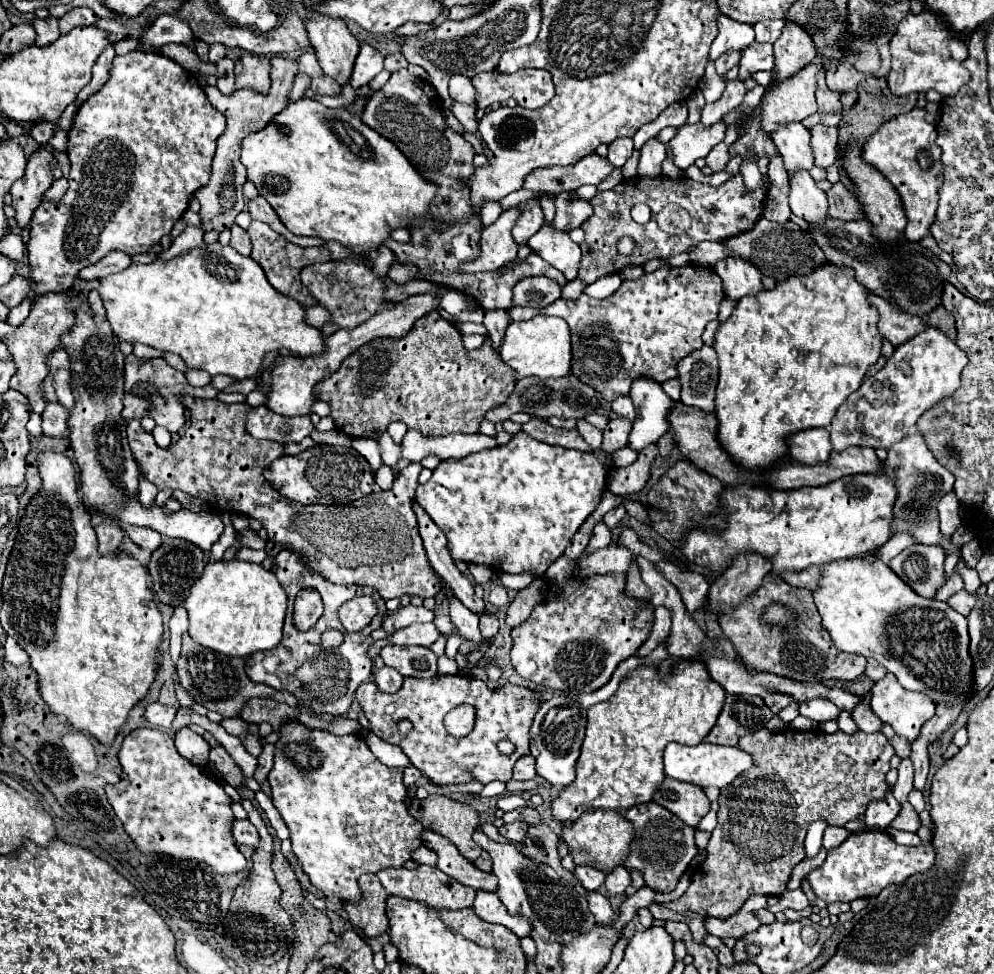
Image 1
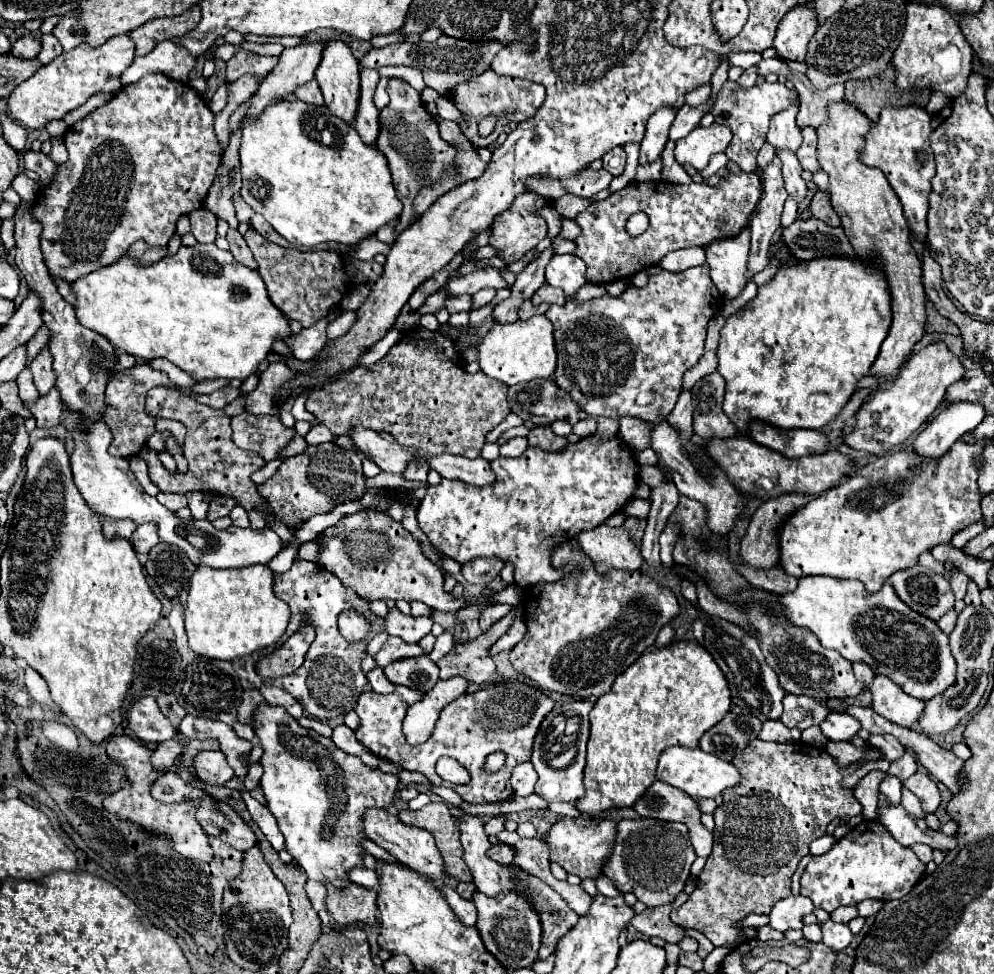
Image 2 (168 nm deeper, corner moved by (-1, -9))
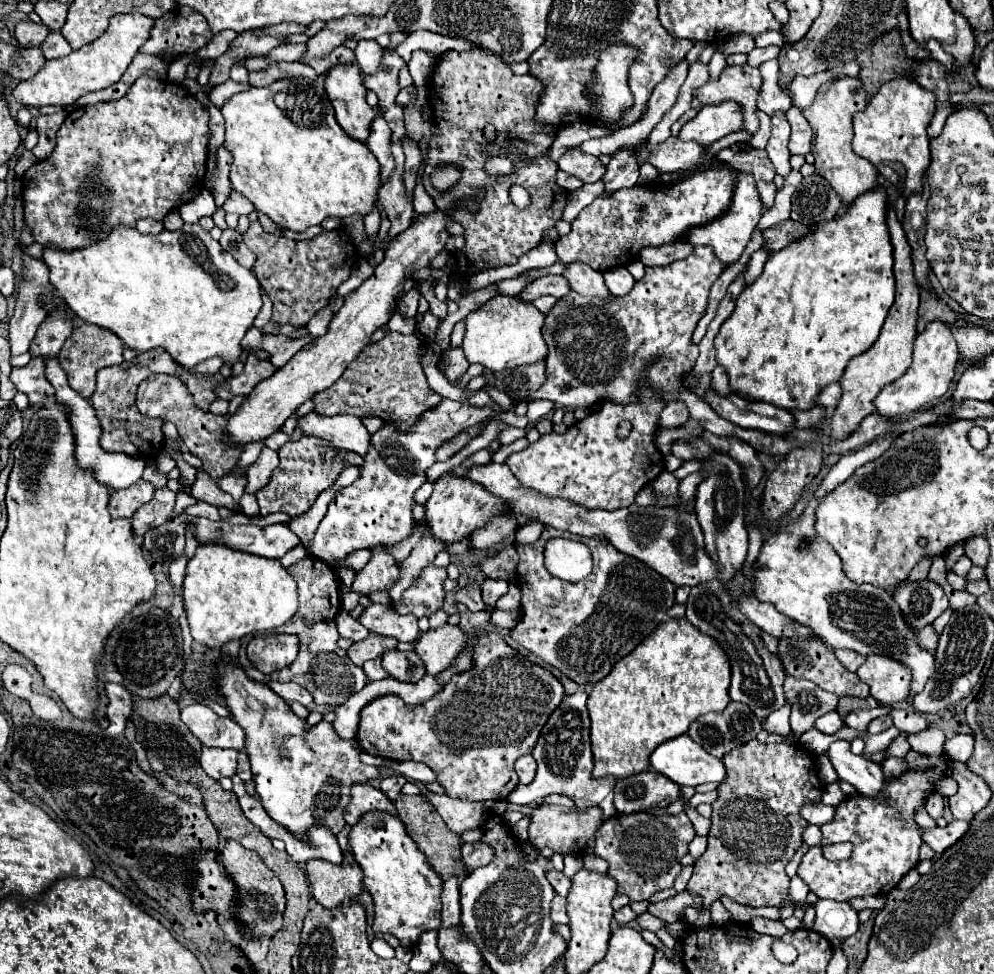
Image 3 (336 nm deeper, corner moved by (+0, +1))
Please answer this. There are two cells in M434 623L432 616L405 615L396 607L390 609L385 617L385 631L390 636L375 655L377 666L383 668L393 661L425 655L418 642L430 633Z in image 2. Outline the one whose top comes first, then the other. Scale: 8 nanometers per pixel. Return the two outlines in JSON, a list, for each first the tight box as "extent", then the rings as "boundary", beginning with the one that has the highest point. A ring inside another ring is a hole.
[{"extent":[385,607,434,643],"boundary":[[[394,607],[385,617],[385,631],[408,643],[418,643],[430,633],[434,623],[432,616],[405,615]]]},{"extent":[375,636,425,667],"boundary":[[[389,636],[387,640],[382,649],[375,655],[378,667],[386,667],[389,663],[400,659],[425,655],[424,649],[418,643],[408,643],[396,636]]]}]

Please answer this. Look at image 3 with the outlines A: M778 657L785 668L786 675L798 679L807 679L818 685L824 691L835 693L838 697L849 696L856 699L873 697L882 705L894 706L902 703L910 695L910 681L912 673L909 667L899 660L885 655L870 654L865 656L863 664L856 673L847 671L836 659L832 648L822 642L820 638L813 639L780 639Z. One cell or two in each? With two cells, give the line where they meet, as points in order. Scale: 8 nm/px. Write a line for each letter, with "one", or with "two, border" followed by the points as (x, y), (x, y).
A: two, border (856, 673), (867, 685), (870, 695)

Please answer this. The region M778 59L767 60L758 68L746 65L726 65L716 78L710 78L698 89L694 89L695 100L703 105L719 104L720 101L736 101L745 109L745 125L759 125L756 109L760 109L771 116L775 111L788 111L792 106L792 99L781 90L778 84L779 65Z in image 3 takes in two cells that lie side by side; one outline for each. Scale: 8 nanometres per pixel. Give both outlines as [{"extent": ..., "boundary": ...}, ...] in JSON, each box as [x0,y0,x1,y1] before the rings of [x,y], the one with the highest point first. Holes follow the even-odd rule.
[{"extent":[757,60,792,116],"boundary":[[[767,60],[758,67],[762,84],[757,107],[769,116],[773,115],[775,111],[786,112],[792,106],[792,99],[787,94],[785,95],[778,84],[779,65],[777,60]]]},{"extent":[694,65,762,125],"boundary":[[[726,65],[716,78],[710,78],[694,89],[695,100],[703,105],[720,101],[736,101],[745,109],[745,125],[759,125],[757,99],[762,84],[758,68],[746,65]]]}]

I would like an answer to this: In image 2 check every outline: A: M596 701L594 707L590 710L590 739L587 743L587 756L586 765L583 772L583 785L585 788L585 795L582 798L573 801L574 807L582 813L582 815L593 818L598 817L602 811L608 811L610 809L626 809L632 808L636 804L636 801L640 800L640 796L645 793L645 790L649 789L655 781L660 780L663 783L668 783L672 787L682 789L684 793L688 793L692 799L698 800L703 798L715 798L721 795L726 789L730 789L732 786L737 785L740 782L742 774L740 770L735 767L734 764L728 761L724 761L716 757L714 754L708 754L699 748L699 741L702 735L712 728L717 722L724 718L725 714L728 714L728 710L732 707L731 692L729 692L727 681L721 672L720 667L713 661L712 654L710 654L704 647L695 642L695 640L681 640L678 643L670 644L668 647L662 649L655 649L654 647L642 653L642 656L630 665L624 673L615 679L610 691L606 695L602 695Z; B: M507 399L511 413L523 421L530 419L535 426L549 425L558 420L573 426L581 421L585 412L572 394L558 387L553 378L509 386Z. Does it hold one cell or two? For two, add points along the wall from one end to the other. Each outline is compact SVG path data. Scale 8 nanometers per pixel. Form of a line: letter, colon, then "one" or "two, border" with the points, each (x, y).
A: two, border (698, 748), (690, 748), (683, 745), (668, 746), (659, 755), (655, 771), (657, 779)
B: one

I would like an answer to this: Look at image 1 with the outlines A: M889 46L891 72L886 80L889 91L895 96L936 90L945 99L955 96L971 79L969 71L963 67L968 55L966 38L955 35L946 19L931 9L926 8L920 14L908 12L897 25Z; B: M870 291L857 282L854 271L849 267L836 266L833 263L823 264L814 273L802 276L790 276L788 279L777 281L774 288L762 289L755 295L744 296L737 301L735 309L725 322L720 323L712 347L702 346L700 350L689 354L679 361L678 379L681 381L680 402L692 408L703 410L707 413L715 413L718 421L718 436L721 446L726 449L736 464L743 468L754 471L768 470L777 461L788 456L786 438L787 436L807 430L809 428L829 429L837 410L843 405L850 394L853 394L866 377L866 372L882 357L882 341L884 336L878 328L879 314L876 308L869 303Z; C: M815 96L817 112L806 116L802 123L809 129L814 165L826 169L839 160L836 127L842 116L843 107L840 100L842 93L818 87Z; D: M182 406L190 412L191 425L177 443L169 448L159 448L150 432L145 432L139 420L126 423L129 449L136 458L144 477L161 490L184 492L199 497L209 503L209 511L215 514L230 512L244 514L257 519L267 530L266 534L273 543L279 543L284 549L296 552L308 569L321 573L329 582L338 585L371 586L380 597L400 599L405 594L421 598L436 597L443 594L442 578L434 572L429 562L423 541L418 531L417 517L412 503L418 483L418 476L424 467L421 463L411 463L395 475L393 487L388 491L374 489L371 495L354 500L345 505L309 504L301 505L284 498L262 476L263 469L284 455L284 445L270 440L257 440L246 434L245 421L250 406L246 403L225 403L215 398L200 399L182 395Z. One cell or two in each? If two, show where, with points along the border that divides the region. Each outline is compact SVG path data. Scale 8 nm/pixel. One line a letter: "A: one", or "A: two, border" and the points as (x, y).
A: one
B: two, border (712, 347), (716, 355), (718, 373), (714, 397), (714, 412)
C: two, border (835, 127), (824, 123), (816, 123), (810, 129)
D: one

